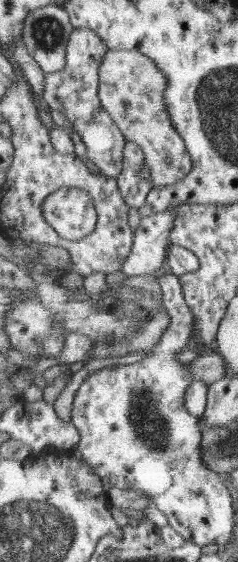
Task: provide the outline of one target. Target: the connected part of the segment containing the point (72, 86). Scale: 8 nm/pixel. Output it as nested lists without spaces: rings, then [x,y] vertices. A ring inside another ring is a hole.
[[[75,27],[67,46],[64,70],[45,74],[47,85],[44,87],[43,99],[46,106],[63,112],[68,118],[69,126],[82,137],[87,158],[95,169],[110,179],[116,179],[123,171],[124,149],[128,140],[104,108],[99,95],[100,65],[108,51],[107,42],[95,30],[90,27]]]

